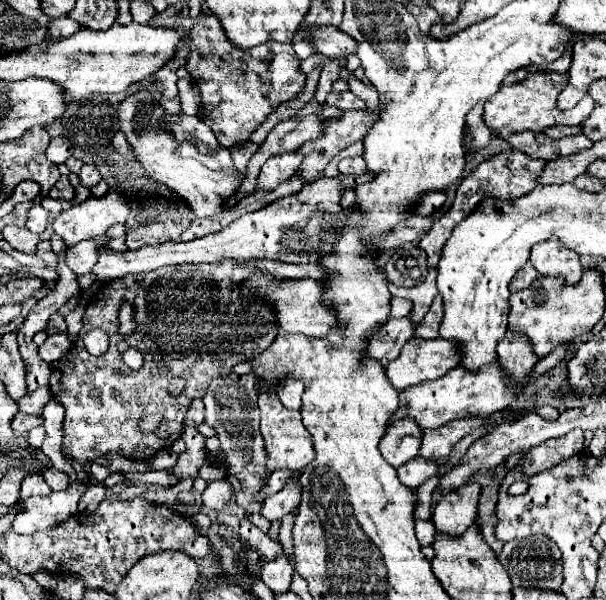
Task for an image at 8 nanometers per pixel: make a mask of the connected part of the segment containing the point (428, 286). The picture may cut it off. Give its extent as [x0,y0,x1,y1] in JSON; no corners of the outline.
[389,270,437,326]

